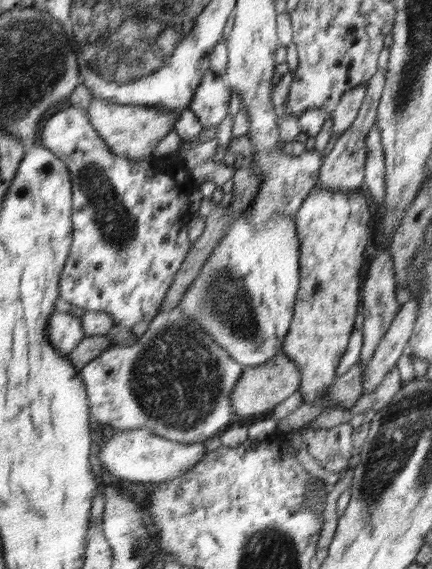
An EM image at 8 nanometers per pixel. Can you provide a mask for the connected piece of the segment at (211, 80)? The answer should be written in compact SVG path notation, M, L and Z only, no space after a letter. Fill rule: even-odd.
M211 70L205 72L188 105L188 109L201 122L203 132L211 127L218 129L221 121L227 117L231 94L222 74Z

